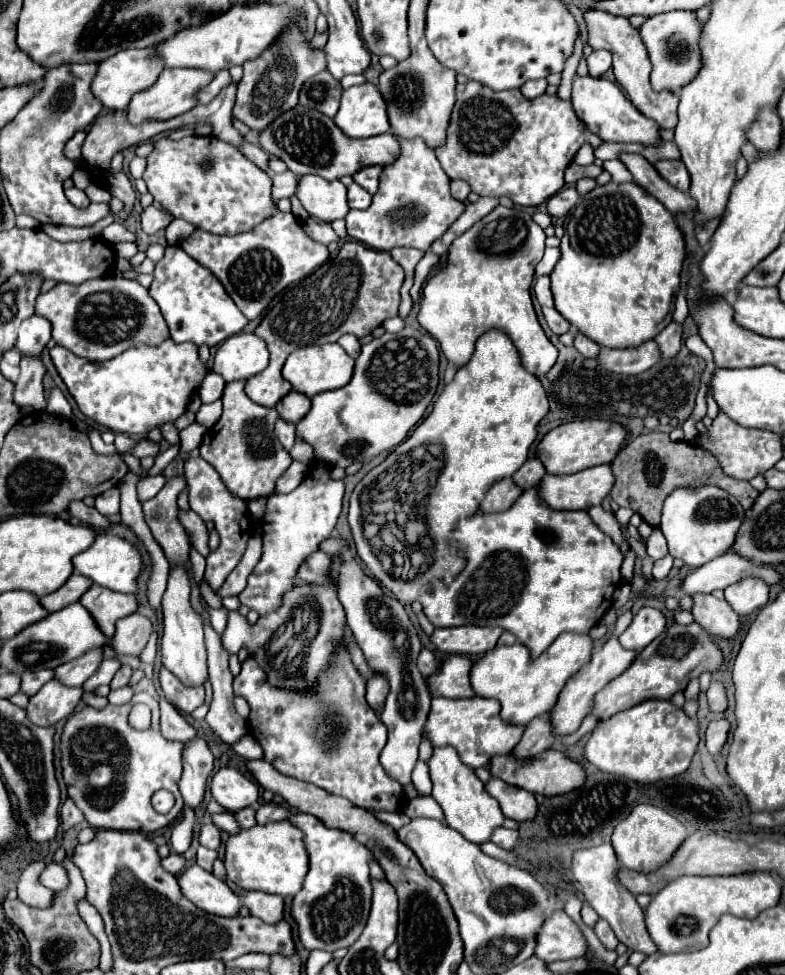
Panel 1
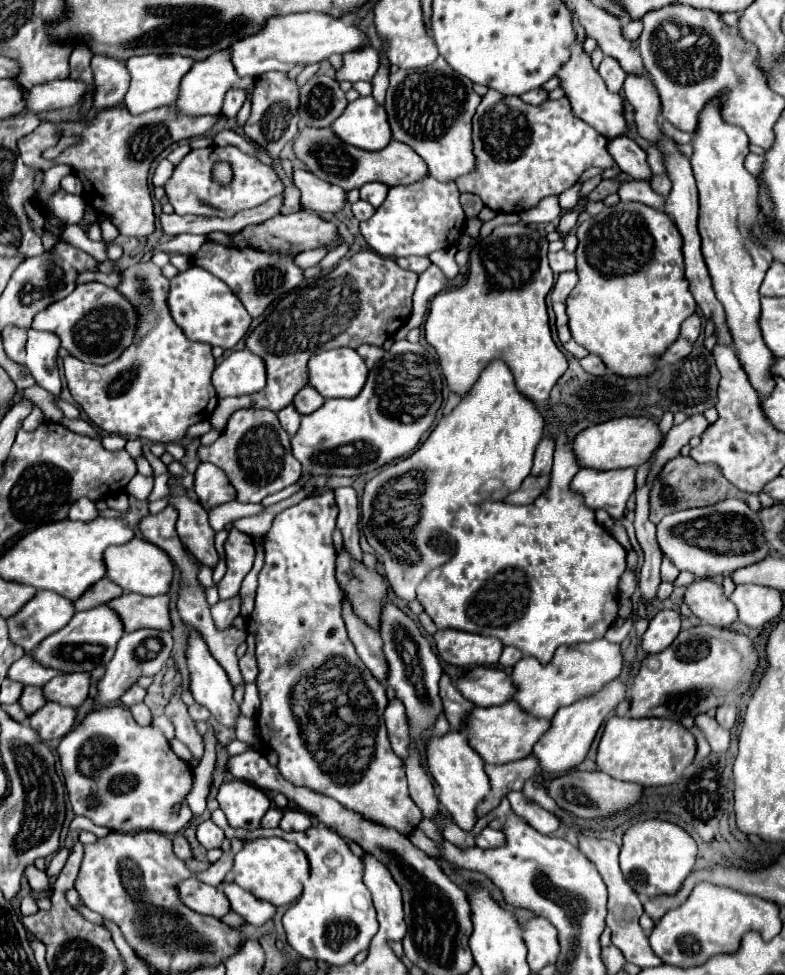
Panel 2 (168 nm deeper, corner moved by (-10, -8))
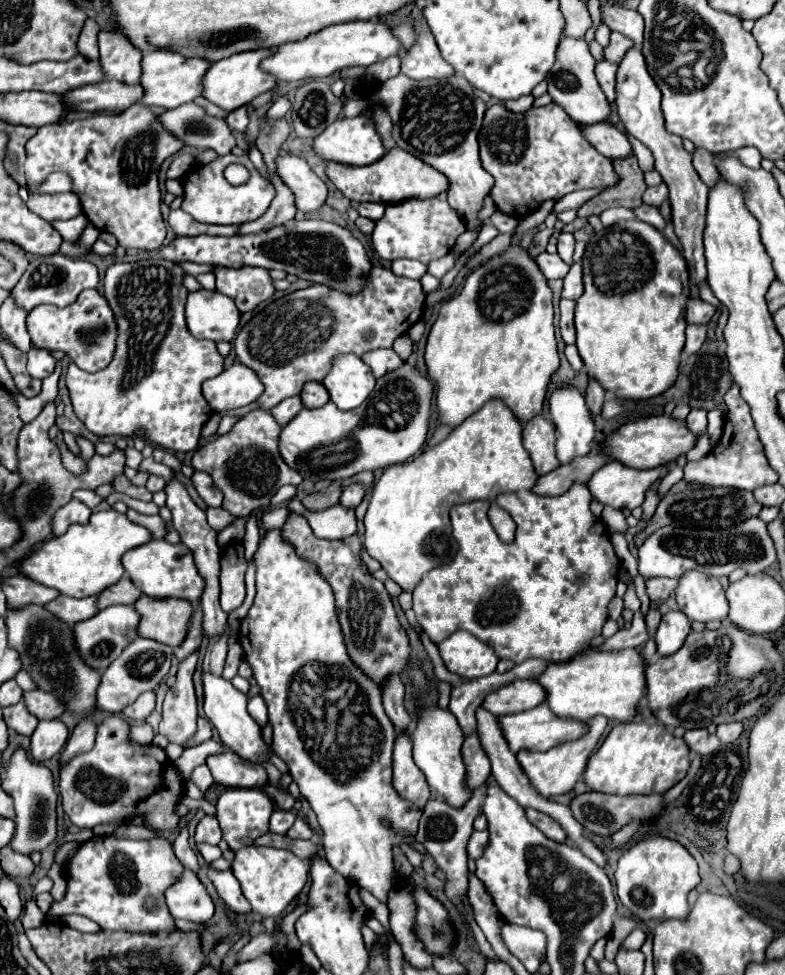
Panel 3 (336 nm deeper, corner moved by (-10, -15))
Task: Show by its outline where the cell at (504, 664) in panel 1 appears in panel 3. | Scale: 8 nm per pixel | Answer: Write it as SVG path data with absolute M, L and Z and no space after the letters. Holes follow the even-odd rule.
M622 649L622 651L586 651L572 657L566 663L550 663L534 681L546 691L544 703L550 711L562 719L588 721L594 715L604 715L614 721L632 721L636 719L636 703L644 697L644 663L638 649Z

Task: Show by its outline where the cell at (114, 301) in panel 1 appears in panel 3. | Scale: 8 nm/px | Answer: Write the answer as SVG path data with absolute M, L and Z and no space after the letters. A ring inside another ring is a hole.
M86 289L78 295L78 299L60 309L52 305L40 305L34 307L28 313L26 319L28 333L32 337L32 343L36 347L44 347L50 351L64 351L80 369L96 373L108 367L108 363L114 359L114 349L116 349L116 319L112 309L108 307L108 301L98 289Z

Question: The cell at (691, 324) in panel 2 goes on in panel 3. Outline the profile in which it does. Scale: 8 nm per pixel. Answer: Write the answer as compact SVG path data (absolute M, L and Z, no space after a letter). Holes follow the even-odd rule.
M692 299L688 301L688 309L686 309L686 323L700 323L706 325L712 319L712 311L716 311L712 305L708 305L702 299Z

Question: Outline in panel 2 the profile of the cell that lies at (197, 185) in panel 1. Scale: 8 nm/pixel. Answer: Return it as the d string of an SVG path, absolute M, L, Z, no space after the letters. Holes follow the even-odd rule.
M210 146L202 150L192 150L184 160L176 166L172 178L166 182L166 196L174 206L176 214L194 214L194 216L216 216L216 218L230 218L244 208L254 208L264 204L272 196L284 192L284 184L280 184L278 174L262 164L258 158L240 152L234 146ZM216 162L228 162L232 168L232 182L220 184L208 176L208 166Z

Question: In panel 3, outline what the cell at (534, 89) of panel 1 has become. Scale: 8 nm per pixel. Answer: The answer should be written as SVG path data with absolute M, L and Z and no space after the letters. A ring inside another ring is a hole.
M524 95L520 99L514 99L514 101L506 101L504 105L510 109L510 111L516 111L516 113L522 113L522 111L528 111L534 103L534 97L532 95Z

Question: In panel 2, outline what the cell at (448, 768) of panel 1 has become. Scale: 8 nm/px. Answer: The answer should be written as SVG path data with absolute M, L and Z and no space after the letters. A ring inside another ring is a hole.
M448 730L444 736L430 736L426 742L426 766L434 782L440 786L440 804L452 814L464 832L472 830L476 824L476 804L490 794L490 782L480 754L474 752L474 748L458 730Z

